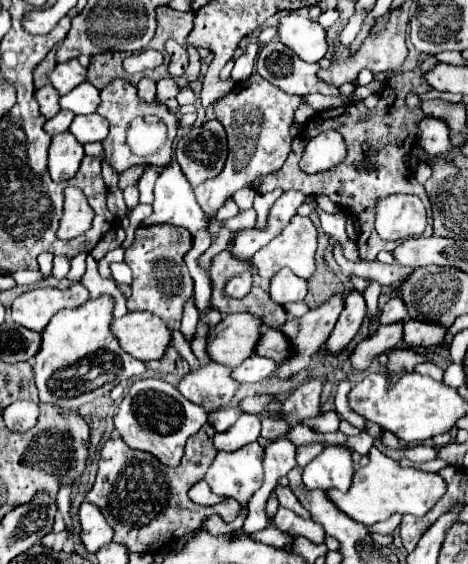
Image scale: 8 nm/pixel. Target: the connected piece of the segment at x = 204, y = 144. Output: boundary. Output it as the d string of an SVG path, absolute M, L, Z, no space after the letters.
M218 120L190 128L176 144L176 162L192 186L216 178L226 162L226 132Z

